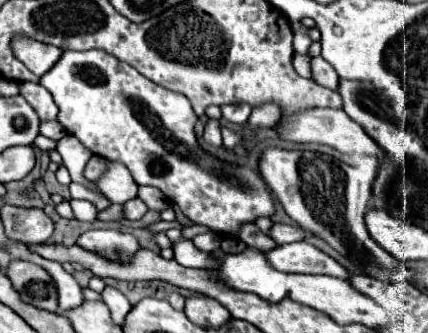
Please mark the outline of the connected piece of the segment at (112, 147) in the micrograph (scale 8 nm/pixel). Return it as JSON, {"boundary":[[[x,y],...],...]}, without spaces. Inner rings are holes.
{"boundary":[[[104,50],[64,52],[52,72],[46,72],[40,78],[40,84],[52,94],[60,110],[58,122],[68,134],[76,136],[96,156],[122,162],[138,186],[158,188],[194,224],[202,224],[220,236],[236,238],[244,224],[254,224],[258,218],[274,216],[274,196],[258,172],[250,166],[222,162],[200,148],[194,134],[194,122],[198,116],[194,114],[190,102],[182,94],[170,92],[168,88],[148,80],[116,56]]]}

